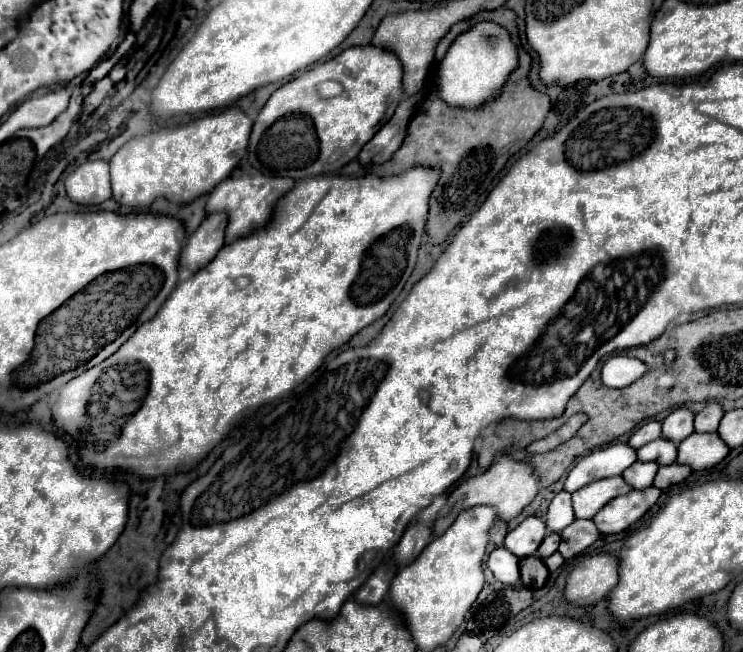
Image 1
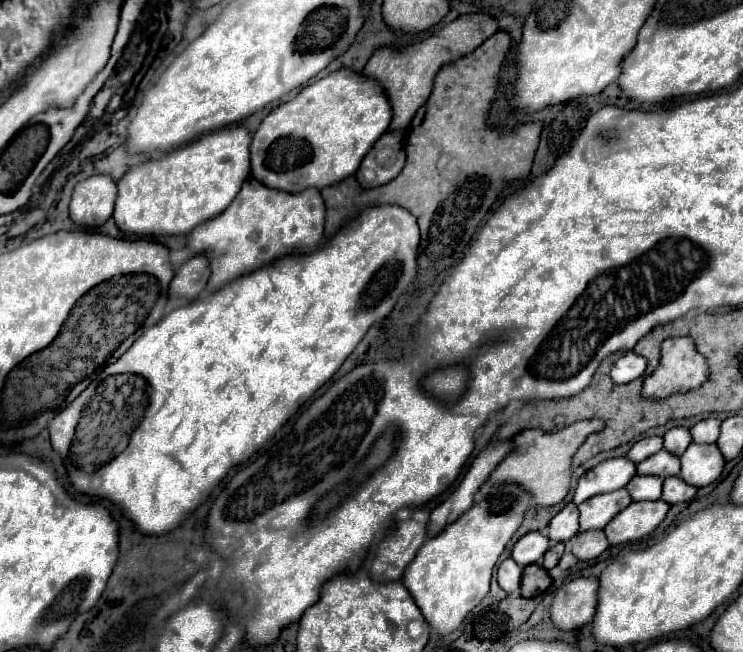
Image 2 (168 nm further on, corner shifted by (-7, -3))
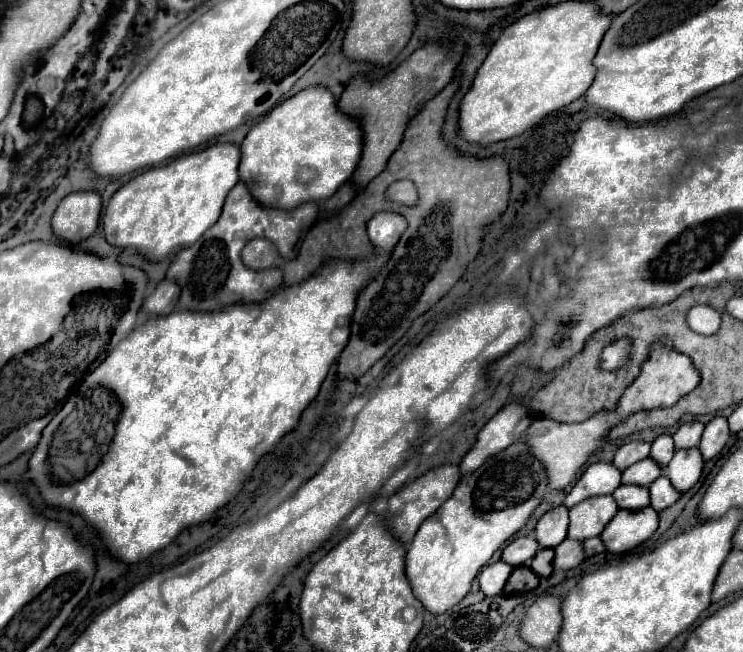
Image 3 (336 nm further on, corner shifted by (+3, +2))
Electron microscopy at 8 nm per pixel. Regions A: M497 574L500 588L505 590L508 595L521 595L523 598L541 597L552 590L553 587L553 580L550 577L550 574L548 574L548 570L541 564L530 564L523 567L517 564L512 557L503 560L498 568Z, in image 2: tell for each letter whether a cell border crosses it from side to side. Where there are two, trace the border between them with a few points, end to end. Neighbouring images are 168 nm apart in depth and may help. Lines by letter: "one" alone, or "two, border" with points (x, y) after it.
A: two, border (525, 567), (522, 570), (520, 582), (521, 594)

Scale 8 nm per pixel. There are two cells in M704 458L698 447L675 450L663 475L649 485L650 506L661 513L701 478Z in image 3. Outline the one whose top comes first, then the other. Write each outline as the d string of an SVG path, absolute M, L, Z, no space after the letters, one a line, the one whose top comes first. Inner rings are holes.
M698 447L675 450L664 474L670 479L672 487L683 494L701 478L704 462Z
M664 473L649 485L650 506L658 513L667 507L671 507L679 500L680 496L680 492L672 487L670 479Z

